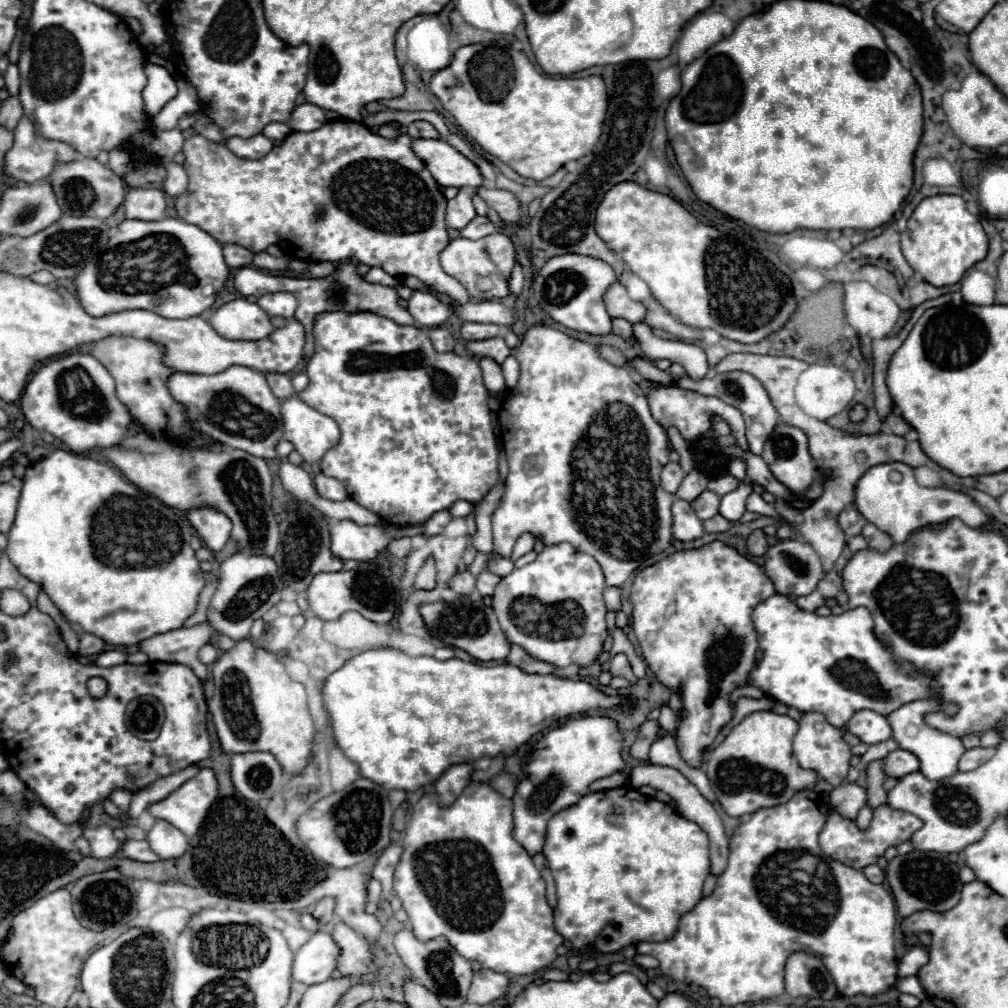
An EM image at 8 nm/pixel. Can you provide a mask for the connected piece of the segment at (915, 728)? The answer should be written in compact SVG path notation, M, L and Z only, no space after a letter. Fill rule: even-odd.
M924 699L924 701L912 701L896 711L892 711L888 715L888 721L892 725L892 731L894 731L894 739L898 741L900 749L906 749L906 751L912 751L918 759L920 759L920 771L928 777L928 779L944 779L944 777L952 777L958 773L958 761L960 761L960 755L964 755L966 747L962 745L962 739L960 737L954 737L954 735L948 735L932 725L926 723L926 715L928 713L938 713L942 711L944 715L952 717L956 715L960 707L956 707L956 703L944 703L944 701L938 701L938 699Z

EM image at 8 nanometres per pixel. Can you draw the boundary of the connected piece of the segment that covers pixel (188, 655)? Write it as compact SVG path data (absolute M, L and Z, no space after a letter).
M202 623L196 627L182 627L168 633L154 635L138 643L138 649L150 657L150 661L164 661L164 663L182 663L190 667L202 681L206 681L208 671L206 665L196 657L198 649L212 639L214 631L210 623Z

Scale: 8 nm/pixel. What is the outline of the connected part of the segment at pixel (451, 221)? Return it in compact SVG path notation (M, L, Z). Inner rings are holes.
M462 187L460 193L448 201L446 209L446 223L452 229L464 229L472 219L476 217L474 205L472 205L472 189Z

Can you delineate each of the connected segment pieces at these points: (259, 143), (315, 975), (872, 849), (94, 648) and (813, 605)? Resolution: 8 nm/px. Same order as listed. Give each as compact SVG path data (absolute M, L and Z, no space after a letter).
M256 135L256 137L250 137L250 139L230 137L224 145L234 155L238 155L240 159L262 159L274 147L274 143L268 137L264 137L264 135Z
M318 931L312 935L308 943L304 943L296 955L292 965L292 977L294 981L316 985L330 979L330 975L336 969L336 961L340 957L340 947L336 947L336 941L330 933Z
M880 805L874 809L874 817L872 817L870 827L860 829L852 819L846 819L834 807L830 807L828 821L820 833L820 847L828 857L832 857L832 859L836 859L836 861L840 861L852 869L862 871L864 867L878 863L878 859L886 853L888 847L898 847L900 843L910 841L910 837L922 825L924 823L920 823L920 819L916 819L916 815L912 815L908 811L900 811L900 809L894 809L888 805Z
M82 633L78 653L80 653L80 655L88 655L88 657L90 657L90 655L98 655L98 653L102 653L102 651L104 651L104 647L106 647L106 643L104 643L100 637L90 635L90 633Z
M812 591L810 595L806 595L806 597L798 597L796 599L796 605L800 607L800 609L804 609L804 611L816 611L818 607L822 607L824 605L824 597L822 597L822 593L820 591Z

